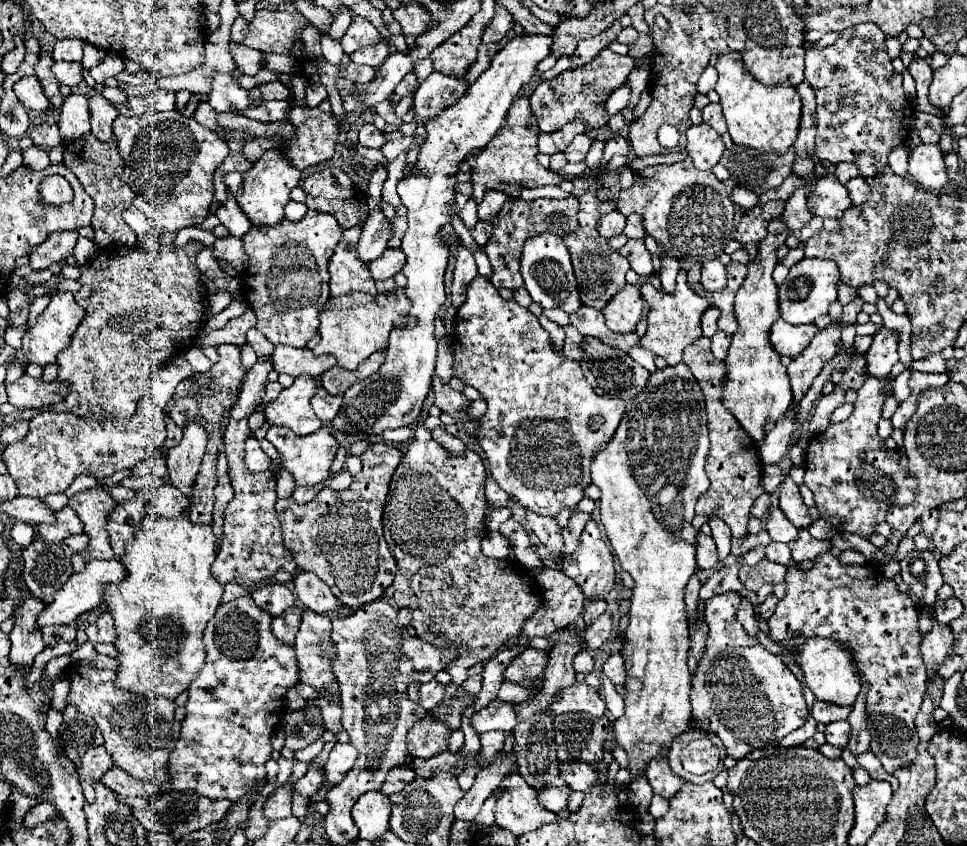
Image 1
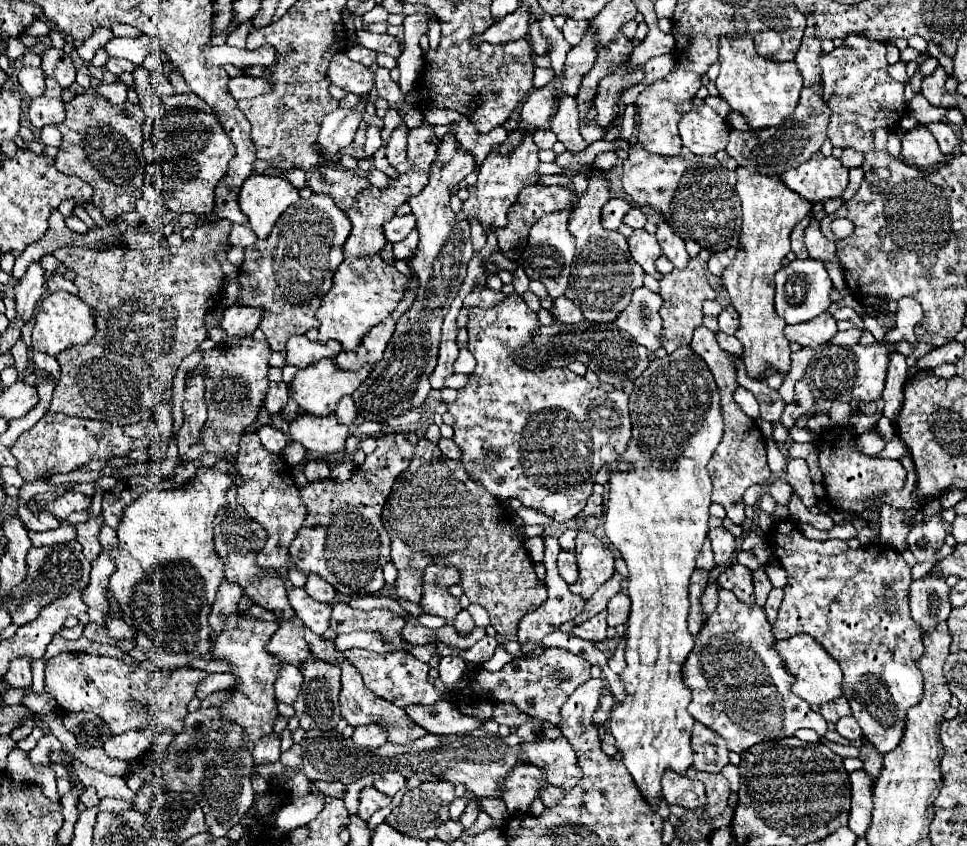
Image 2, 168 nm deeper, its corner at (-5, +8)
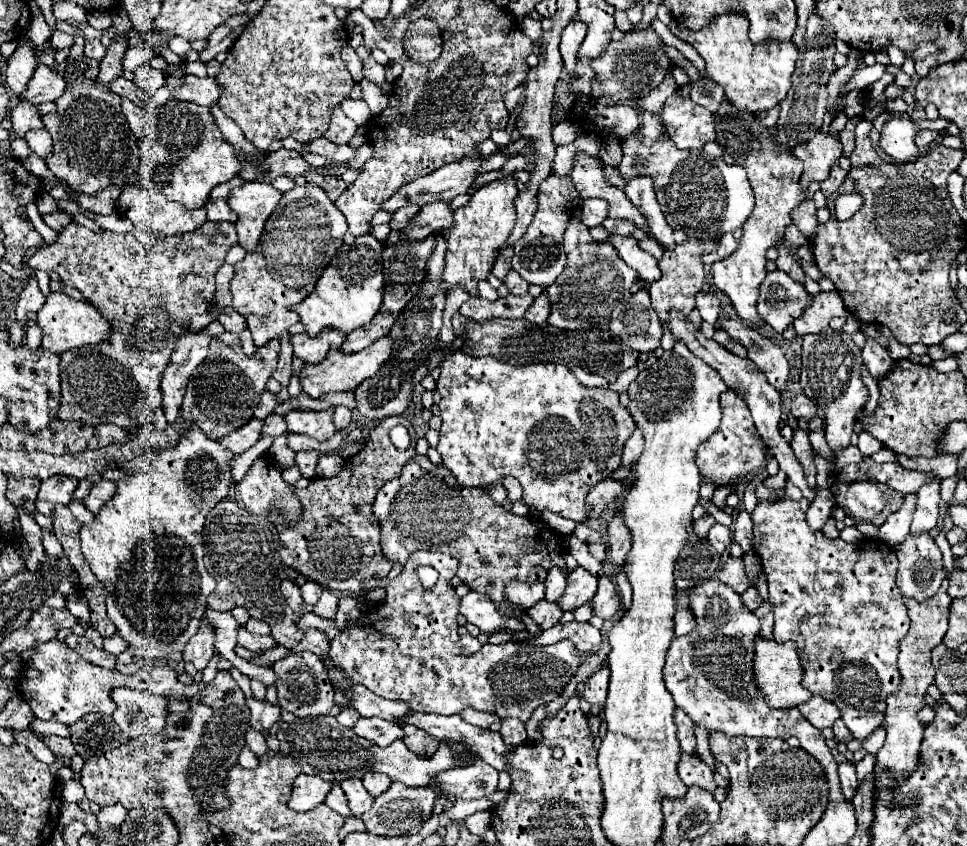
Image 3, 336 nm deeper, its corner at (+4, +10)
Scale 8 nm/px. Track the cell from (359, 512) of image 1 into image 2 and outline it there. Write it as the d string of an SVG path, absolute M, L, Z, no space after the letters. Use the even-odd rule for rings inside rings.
M413 432L383 434L377 438L375 452L365 458L363 466L349 480L333 482L327 478L299 490L307 516L289 554L293 552L291 560L303 574L319 574L337 592L347 596L367 596L383 590L383 566L391 560L391 542L383 528L381 512L395 478L409 466L417 440Z

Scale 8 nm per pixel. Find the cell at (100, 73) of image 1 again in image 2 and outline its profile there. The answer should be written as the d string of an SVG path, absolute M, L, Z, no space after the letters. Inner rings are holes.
M143 34L139 38L113 38L105 44L105 52L109 58L125 58L135 64L141 64L151 46L157 46L157 42Z

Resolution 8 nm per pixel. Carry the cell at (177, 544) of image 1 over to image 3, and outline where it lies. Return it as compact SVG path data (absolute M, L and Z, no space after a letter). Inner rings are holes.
M196 424L180 430L180 440L168 450L156 454L148 448L136 460L124 464L124 480L118 480L118 490L104 504L104 508L94 514L90 524L82 524L80 540L82 554L104 584L108 598L108 616L118 628L118 634L136 648L184 648L192 634L200 628L200 618L206 610L206 598L216 588L216 580L206 572L202 554L202 530L206 514L224 498L234 484L230 460L236 454L220 446L218 440L204 436Z

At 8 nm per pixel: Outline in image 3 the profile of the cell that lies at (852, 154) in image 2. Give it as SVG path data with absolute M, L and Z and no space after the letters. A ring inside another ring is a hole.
M850 120L848 124L846 124L846 128L840 132L840 142L842 142L842 146L844 146L844 156L846 158L850 158L850 154L852 154L852 150L854 150L854 122Z

